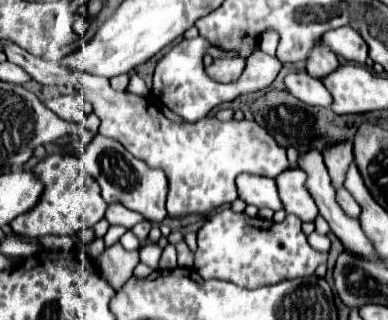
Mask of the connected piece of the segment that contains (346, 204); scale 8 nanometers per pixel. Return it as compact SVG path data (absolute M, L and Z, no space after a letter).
M344 188L336 190L336 202L340 204L340 208L344 210L344 214L356 218L360 214L360 206L354 202L354 198L350 198L350 194L346 194Z

